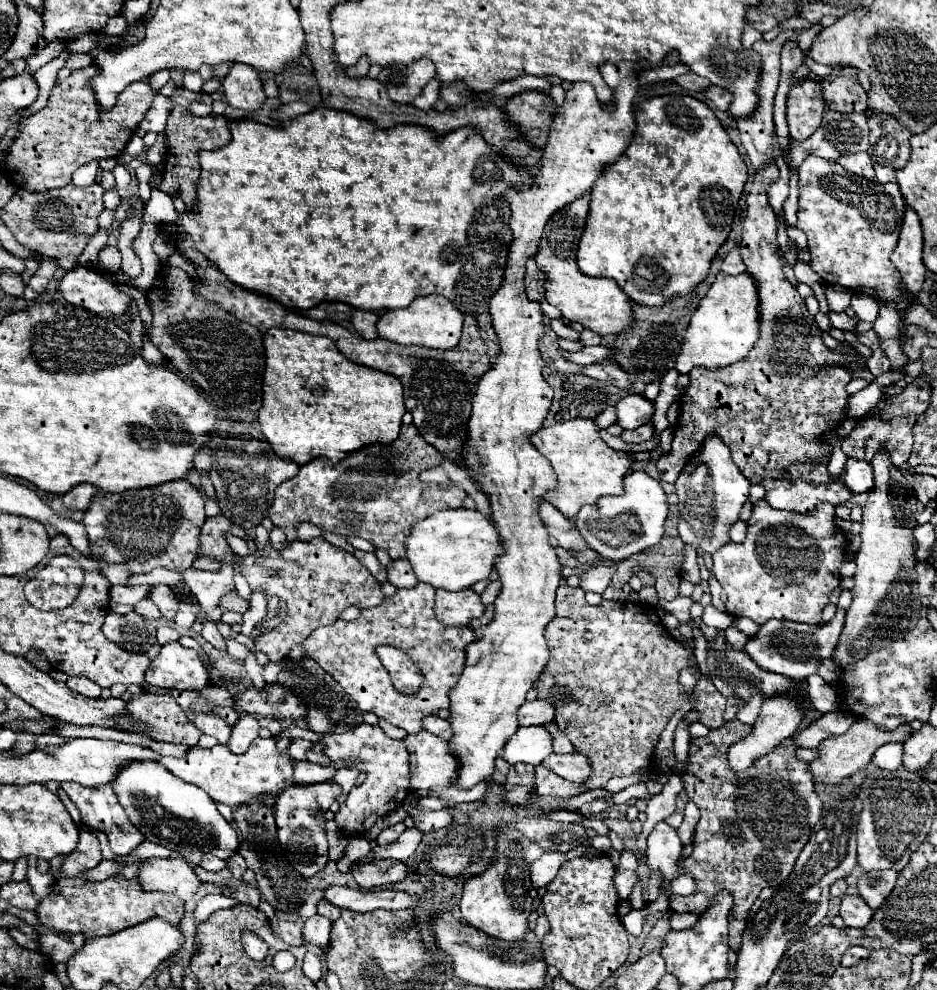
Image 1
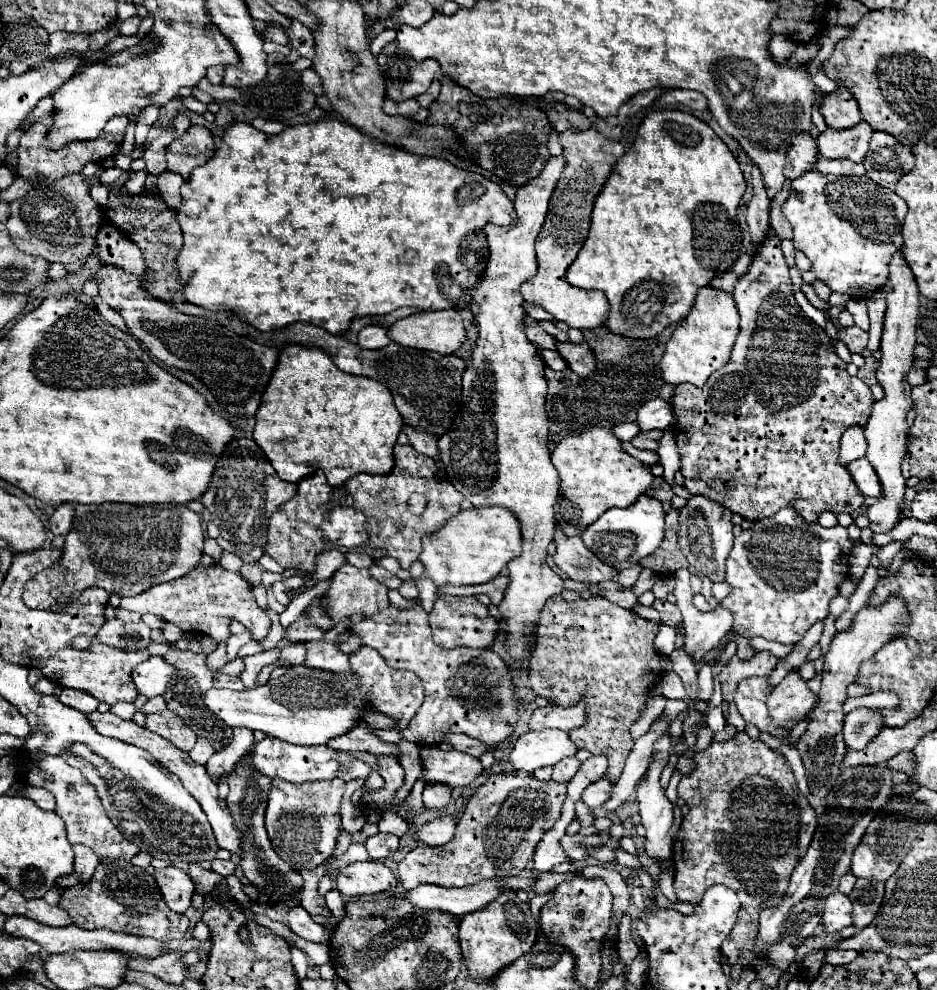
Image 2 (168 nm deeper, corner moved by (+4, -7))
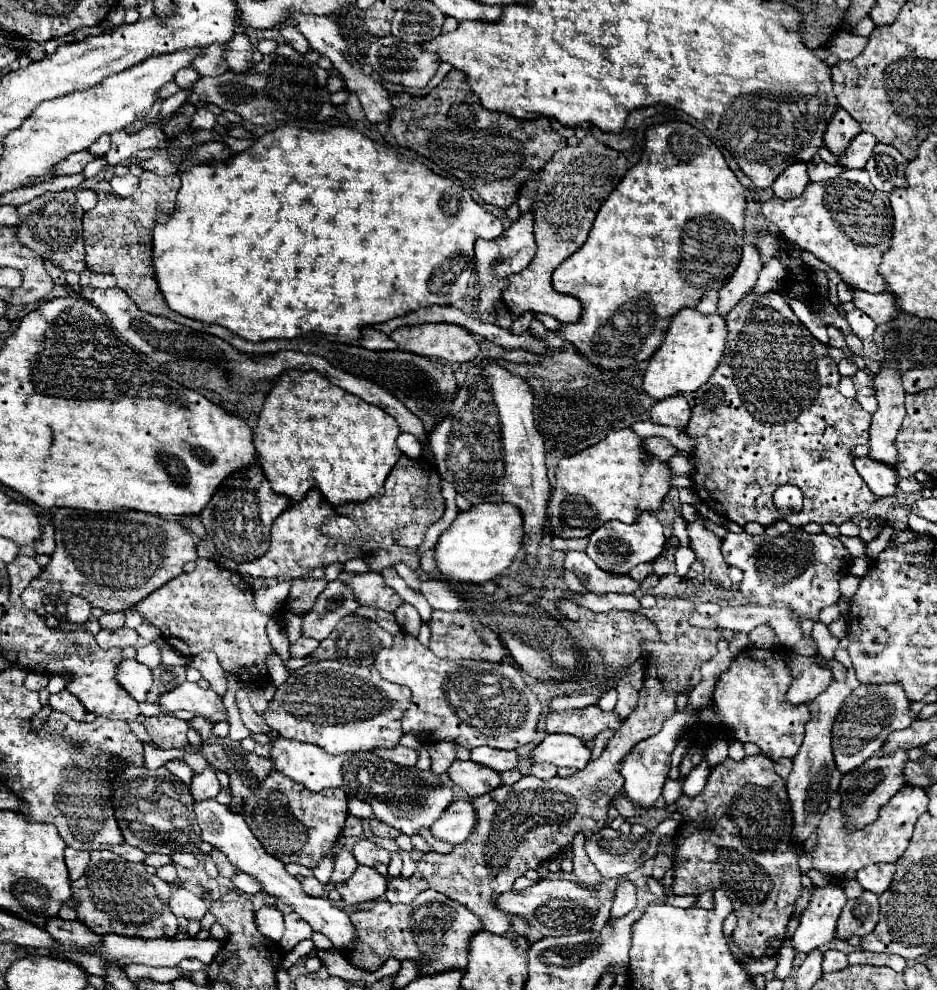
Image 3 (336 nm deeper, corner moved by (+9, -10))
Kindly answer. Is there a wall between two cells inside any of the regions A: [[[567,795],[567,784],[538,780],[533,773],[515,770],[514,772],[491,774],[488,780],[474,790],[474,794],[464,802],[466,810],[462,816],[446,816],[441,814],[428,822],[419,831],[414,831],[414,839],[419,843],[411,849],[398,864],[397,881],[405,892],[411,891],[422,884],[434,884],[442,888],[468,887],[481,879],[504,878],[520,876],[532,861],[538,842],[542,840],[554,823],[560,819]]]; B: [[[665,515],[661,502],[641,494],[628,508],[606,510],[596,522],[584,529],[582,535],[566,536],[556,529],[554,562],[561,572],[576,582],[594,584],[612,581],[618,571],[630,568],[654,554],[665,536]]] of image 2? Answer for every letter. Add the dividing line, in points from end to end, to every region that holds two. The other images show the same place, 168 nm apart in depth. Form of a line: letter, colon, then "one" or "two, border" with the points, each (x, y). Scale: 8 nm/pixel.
A: two, border (458, 816), (454, 833), (446, 843), (441, 845), (419, 845)
B: two, border (581, 535), (583, 543), (596, 556), (617, 571)

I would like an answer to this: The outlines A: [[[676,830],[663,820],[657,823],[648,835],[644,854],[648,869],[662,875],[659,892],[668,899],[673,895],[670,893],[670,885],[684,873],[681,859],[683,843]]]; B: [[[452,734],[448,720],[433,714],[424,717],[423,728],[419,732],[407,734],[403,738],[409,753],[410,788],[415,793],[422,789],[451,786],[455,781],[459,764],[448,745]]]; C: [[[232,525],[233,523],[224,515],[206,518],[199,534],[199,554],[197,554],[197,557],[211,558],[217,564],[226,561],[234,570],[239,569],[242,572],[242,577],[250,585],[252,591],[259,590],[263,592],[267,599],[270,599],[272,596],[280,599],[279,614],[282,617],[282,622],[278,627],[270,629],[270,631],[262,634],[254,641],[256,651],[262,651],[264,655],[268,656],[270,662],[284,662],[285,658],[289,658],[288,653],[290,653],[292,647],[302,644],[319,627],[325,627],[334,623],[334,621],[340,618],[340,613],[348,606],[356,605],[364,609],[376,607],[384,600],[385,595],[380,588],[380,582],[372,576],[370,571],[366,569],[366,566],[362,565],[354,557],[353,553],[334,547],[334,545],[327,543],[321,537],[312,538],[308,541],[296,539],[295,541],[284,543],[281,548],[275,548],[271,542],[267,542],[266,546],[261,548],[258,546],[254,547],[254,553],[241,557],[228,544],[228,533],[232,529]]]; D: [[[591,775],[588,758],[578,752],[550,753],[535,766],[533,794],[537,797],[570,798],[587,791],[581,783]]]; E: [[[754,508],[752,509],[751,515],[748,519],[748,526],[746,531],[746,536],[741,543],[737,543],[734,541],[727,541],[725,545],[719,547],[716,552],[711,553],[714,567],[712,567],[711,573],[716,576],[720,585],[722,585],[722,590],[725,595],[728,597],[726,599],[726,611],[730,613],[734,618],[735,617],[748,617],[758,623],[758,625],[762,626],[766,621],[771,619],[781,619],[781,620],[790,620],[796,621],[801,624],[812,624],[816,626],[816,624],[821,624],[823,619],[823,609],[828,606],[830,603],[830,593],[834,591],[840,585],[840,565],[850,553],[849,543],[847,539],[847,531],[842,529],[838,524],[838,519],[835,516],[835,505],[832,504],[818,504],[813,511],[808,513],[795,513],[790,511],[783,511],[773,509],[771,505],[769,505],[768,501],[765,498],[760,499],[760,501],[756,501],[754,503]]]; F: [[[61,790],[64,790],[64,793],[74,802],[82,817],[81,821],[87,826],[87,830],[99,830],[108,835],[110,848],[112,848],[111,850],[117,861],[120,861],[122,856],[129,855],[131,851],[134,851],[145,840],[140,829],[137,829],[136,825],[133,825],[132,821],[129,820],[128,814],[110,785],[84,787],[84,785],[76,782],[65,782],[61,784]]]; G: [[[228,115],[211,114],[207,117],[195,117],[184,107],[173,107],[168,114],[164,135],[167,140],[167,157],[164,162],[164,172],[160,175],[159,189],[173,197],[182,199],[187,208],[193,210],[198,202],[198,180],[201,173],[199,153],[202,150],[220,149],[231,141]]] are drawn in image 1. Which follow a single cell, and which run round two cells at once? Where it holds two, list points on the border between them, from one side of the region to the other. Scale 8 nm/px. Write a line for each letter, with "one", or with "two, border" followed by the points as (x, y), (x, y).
A: one
B: two, border (423, 728), (436, 735), (448, 740)
C: one
D: two, border (541, 764), (559, 776), (580, 785)
E: one
F: one
G: one

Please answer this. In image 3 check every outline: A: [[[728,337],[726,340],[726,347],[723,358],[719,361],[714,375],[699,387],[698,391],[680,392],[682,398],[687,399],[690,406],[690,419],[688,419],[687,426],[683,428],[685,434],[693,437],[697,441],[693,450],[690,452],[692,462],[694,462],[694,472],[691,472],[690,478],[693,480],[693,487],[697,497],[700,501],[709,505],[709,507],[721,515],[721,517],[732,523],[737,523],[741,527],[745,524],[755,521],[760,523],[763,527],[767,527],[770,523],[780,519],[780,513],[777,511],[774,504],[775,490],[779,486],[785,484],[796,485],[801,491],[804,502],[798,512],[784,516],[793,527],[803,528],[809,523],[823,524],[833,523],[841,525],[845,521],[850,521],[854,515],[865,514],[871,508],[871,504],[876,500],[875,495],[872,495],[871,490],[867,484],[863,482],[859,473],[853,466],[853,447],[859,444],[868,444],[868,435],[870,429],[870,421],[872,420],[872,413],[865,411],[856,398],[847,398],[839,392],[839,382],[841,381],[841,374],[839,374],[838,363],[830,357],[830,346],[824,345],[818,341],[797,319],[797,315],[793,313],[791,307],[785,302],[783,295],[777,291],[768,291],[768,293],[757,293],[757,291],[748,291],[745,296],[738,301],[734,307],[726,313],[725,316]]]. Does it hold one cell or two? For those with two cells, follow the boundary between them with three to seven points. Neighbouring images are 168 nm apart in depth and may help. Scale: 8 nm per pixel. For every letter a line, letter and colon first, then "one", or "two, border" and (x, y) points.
A: one

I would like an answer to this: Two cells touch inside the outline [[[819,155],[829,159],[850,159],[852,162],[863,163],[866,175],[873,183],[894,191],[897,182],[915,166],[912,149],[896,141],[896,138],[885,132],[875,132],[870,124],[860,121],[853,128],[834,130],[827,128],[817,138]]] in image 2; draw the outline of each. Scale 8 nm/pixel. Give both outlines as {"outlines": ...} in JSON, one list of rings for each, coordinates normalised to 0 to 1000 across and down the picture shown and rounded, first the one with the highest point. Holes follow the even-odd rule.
{"outlines":[[[[923,122],[902,131],[883,129],[873,136],[872,153],[880,160],[907,161],[909,164],[921,165],[924,155],[927,154],[932,134],[932,129]]],[[[934,133],[921,162],[924,177],[932,185],[954,193],[957,184],[977,168],[973,151],[945,133]]]]}

